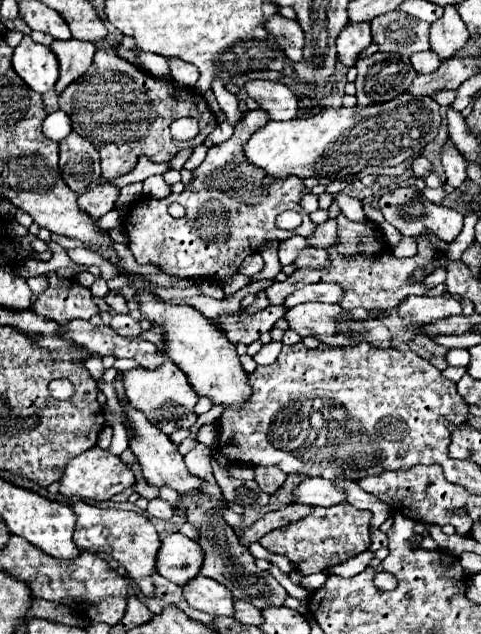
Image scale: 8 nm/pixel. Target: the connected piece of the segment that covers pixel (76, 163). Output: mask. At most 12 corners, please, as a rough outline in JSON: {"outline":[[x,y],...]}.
{"outline":[[71,131],[59,143],[65,183],[81,193],[101,177],[93,143]]}

